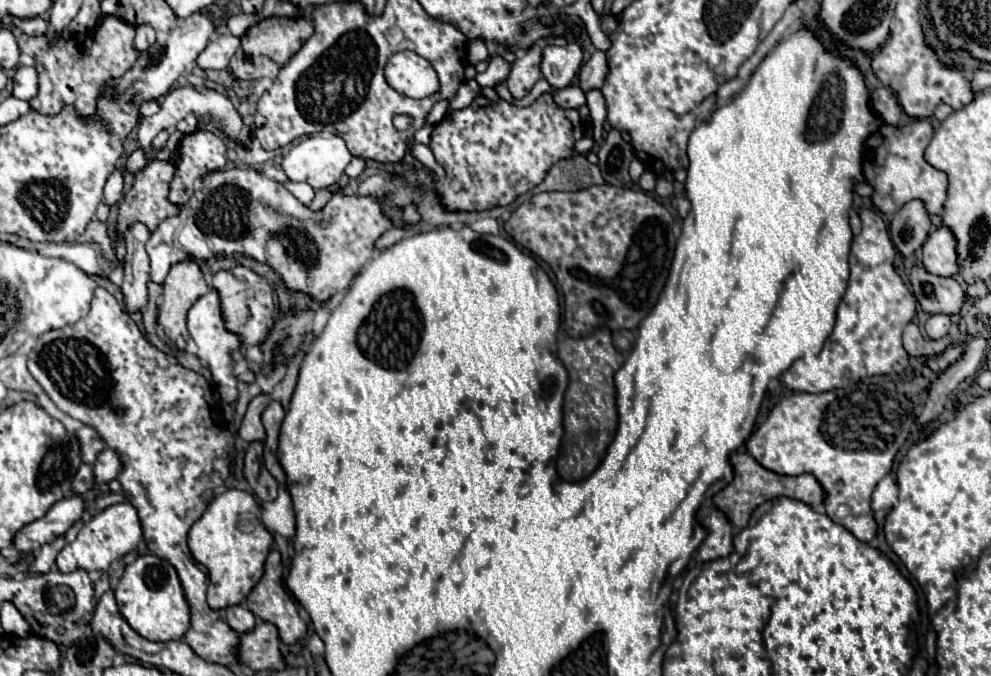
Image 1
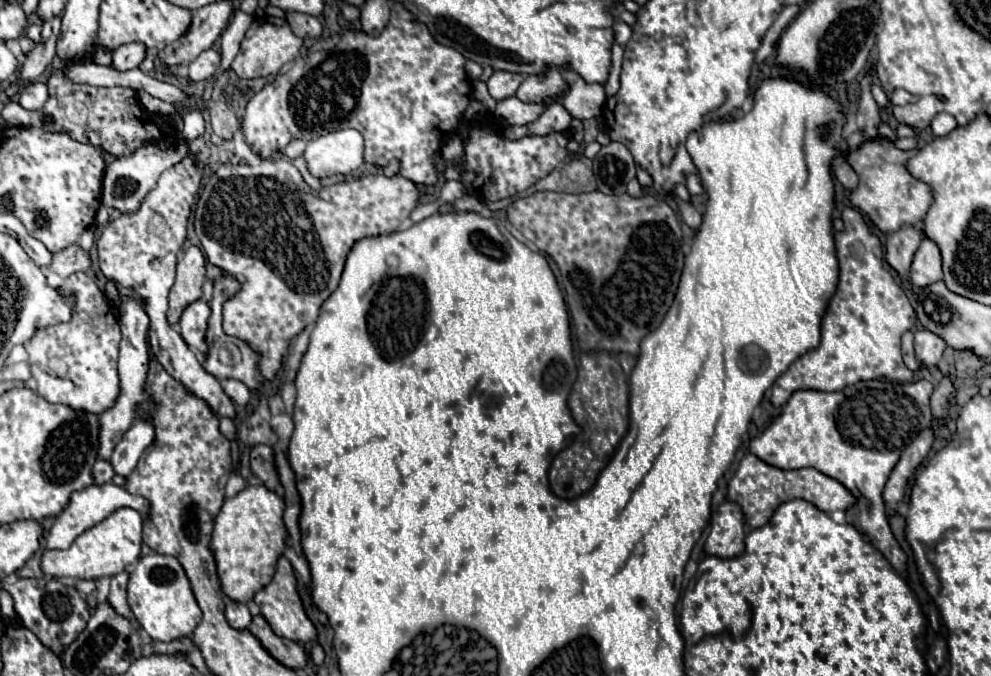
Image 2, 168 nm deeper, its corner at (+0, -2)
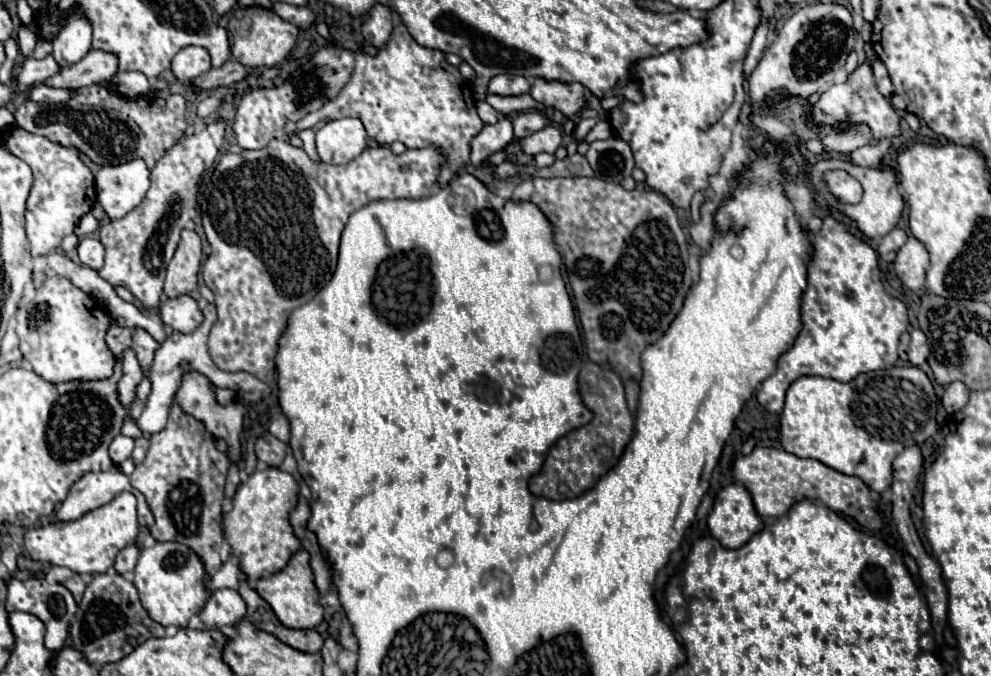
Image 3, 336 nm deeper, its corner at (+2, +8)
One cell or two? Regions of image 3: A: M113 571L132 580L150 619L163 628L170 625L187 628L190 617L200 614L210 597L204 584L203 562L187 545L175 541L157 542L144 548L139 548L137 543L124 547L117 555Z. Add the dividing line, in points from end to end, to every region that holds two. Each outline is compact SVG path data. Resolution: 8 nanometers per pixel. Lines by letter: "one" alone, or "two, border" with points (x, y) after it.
A: two, border (140, 548), (135, 563), (131, 578)

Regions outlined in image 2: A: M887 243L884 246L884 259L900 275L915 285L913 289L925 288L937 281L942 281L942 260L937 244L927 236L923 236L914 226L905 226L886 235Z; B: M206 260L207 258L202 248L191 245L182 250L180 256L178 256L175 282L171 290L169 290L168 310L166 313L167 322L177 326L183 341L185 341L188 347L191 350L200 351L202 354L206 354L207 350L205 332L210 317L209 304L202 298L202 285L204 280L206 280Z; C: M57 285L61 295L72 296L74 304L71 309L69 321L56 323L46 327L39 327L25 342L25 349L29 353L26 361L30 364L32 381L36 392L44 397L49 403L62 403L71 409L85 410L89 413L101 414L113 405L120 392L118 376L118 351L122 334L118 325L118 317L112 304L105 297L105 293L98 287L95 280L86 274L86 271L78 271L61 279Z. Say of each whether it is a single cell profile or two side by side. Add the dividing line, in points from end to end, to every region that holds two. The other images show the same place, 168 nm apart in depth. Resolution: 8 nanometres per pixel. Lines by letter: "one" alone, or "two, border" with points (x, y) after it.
A: two, border (923, 236), (913, 253), (907, 276)
B: two, border (201, 298), (191, 302), (182, 311), (177, 325)
C: one

